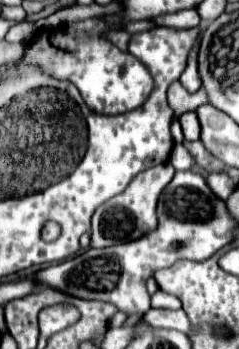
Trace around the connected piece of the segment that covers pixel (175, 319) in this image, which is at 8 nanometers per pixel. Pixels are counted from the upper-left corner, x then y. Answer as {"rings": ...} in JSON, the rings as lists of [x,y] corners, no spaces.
{"rings":[[[150,309],[144,315],[144,321],[152,327],[166,327],[166,329],[176,329],[182,333],[190,331],[190,321],[182,309],[170,311],[170,309]]]}

